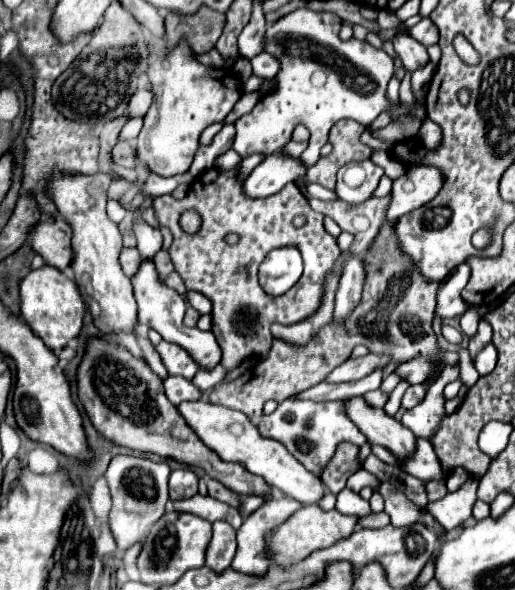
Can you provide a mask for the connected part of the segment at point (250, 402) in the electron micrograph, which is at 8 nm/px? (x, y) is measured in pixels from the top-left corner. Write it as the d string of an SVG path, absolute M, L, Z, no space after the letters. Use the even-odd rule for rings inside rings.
M384 224L364 258L368 276L366 276L362 300L344 326L336 326L334 322L330 322L326 328L320 330L320 334L314 340L310 340L302 348L274 340L266 360L256 364L252 370L246 370L238 380L230 384L218 384L210 392L208 400L212 404L240 410L254 424L258 424L260 418L264 416L262 408L268 400L282 402L292 394L316 386L332 372L332 368L340 366L344 360L350 358L352 348L356 344L364 344L370 352L388 354L390 358L394 358L394 364L414 360L416 356L428 356L428 360L436 364L436 372L426 382L434 382L442 366L446 364L444 362L446 352L440 350L436 334L432 330L438 284L424 282L420 272L414 270L414 266L396 246L398 244L392 224Z

